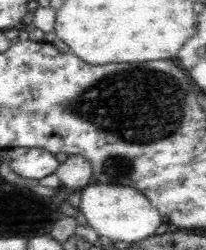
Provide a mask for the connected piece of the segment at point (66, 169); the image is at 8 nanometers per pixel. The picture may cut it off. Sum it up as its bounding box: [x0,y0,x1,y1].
[55,155,93,192]

